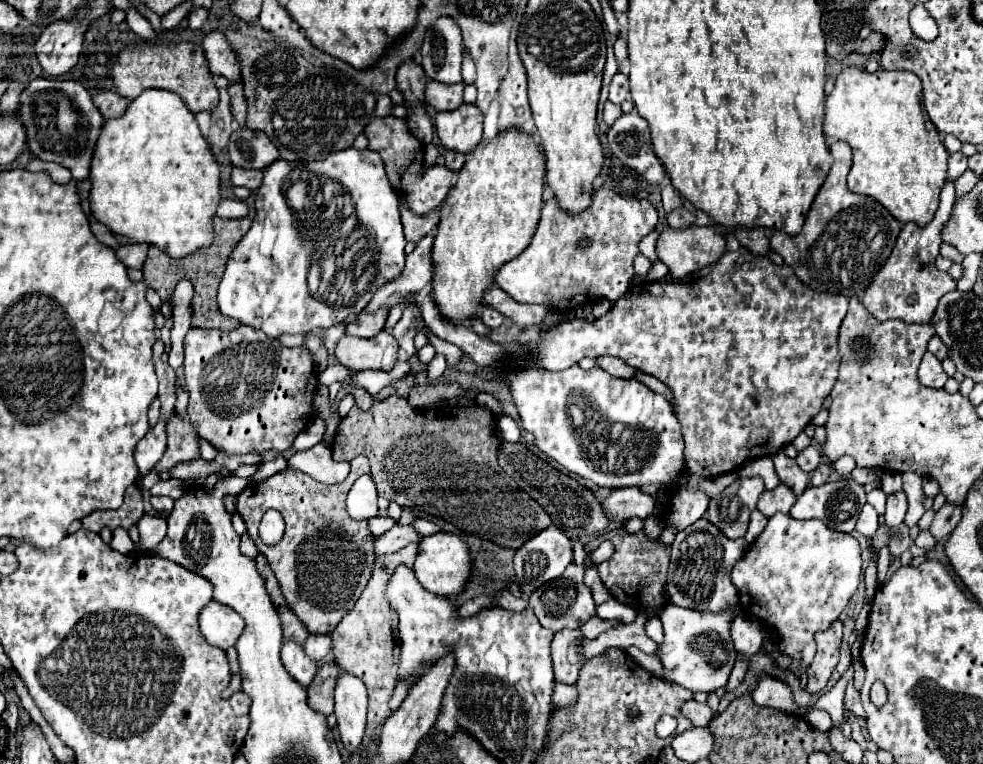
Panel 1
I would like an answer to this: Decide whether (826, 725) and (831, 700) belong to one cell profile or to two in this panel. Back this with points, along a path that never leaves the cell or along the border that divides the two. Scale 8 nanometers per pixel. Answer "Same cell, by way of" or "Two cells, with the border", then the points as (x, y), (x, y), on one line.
Two cells, with the border (805, 717), (812, 709), (821, 709), (826, 711), (826, 713), (830, 715), (833, 721), (833, 726)

